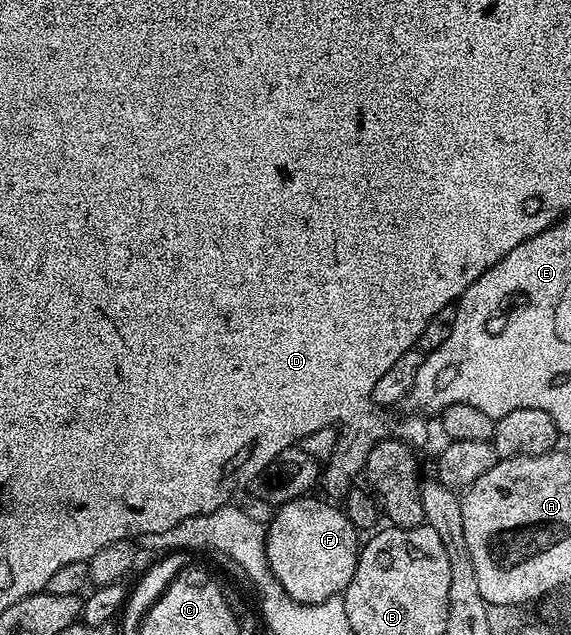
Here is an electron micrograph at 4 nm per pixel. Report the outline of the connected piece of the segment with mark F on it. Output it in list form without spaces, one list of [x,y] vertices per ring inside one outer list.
[[[304,496],[302,498],[294,498],[293,500],[289,500],[288,502],[284,502],[282,506],[280,506],[280,507],[278,507],[278,509],[276,509],[275,514],[271,518],[271,521],[266,523],[266,526],[265,526],[265,529],[267,531],[267,559],[269,560],[269,568],[271,569],[271,575],[273,575],[273,577],[275,577],[278,580],[278,582],[281,584],[281,588],[285,588],[285,592],[293,600],[297,600],[298,602],[304,602],[305,604],[309,604],[310,606],[318,606],[320,604],[330,603],[332,601],[332,599],[334,599],[334,598],[331,598],[334,596],[334,594],[335,594],[335,597],[342,595],[343,591],[346,590],[347,585],[353,580],[353,572],[357,568],[357,560],[359,559],[359,552],[361,549],[360,531],[356,530],[355,525],[353,525],[353,523],[351,523],[349,521],[349,519],[347,518],[346,512],[344,512],[343,509],[341,509],[338,505],[336,505],[336,503],[334,501],[325,500],[327,502],[322,502],[321,499],[315,498],[315,497],[316,496]]]

